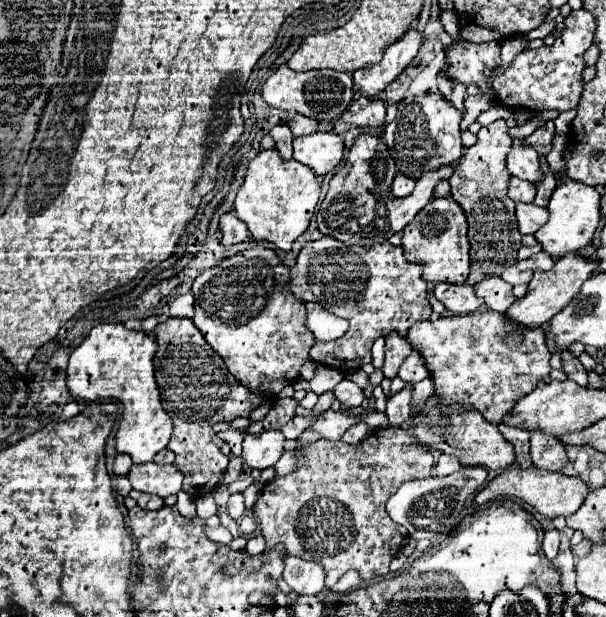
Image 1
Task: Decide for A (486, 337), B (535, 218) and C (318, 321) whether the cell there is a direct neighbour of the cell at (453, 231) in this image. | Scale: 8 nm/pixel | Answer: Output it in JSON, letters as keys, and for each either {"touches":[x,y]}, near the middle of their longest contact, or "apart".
{"A":"apart","B":"apart","C":"apart"}

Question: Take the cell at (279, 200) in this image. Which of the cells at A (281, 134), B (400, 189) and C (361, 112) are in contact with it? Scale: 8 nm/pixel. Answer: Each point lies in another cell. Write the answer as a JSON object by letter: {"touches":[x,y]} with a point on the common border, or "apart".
{"A":{"touches":[280,155]},"B":"apart","C":"apart"}

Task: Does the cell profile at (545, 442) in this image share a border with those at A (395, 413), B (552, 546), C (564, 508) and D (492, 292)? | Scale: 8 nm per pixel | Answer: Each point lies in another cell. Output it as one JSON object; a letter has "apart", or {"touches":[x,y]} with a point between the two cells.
{"A":"apart","B":"apart","C":{"touches":[546,469]},"D":"apart"}

